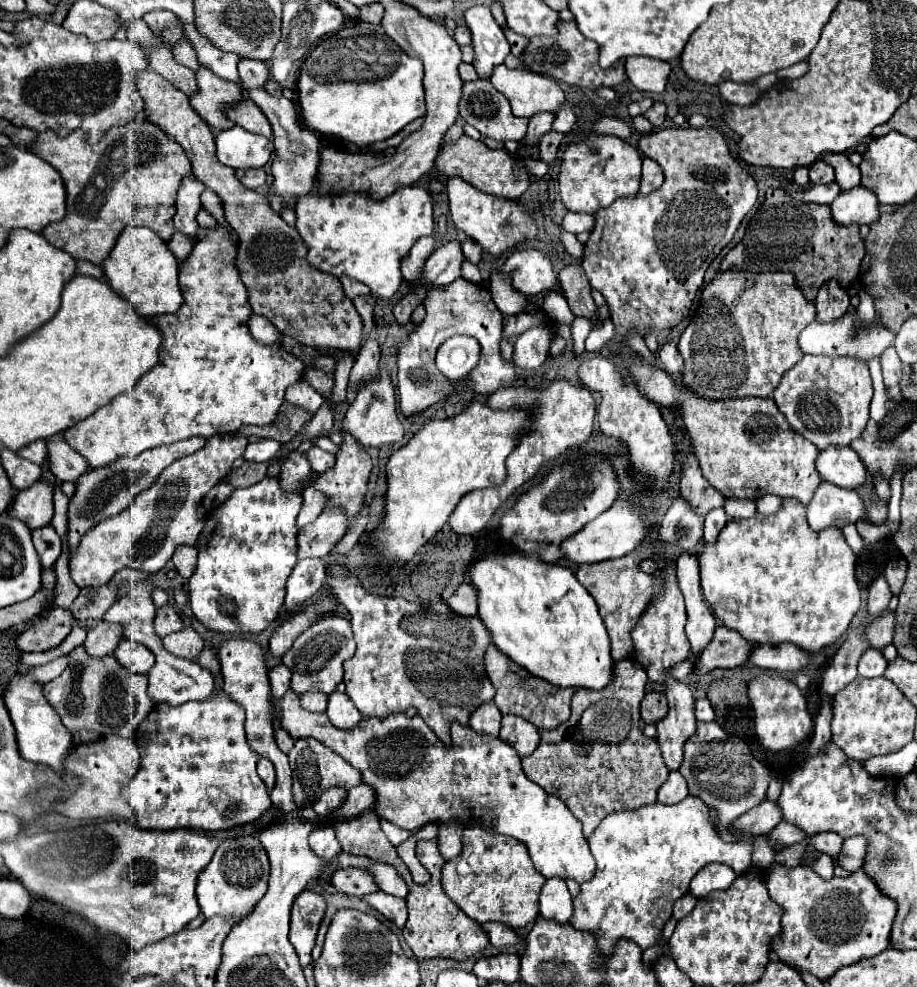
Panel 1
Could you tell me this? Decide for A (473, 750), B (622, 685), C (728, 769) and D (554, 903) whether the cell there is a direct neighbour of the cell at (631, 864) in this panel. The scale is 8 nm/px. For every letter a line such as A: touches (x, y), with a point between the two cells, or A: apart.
A: touches (594, 861)
B: touches (619, 811)
C: touches (701, 800)
D: touches (573, 910)

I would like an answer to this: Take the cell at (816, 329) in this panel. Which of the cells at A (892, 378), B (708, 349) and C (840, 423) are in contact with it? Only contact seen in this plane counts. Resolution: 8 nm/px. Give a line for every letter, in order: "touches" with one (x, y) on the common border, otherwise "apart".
A: touches (884, 350)
B: touches (799, 335)
C: touches (837, 356)

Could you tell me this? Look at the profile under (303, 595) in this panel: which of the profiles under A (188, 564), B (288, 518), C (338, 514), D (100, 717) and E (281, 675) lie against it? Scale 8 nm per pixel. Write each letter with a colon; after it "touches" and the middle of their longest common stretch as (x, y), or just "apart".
A: apart
B: touches (286, 584)
C: touches (313, 557)
D: apart
E: apart

